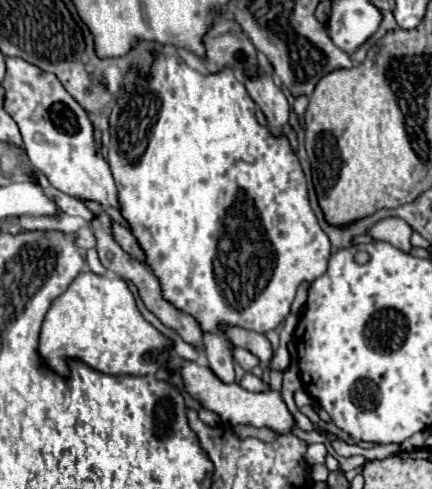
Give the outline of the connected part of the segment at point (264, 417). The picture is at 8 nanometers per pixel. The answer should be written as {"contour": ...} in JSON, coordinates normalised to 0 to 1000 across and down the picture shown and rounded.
{"contour":[[[426,740],[417,761],[421,761],[421,773],[431,781],[431,798],[449,814],[458,814],[472,826],[472,834],[500,843],[514,855],[514,863],[528,871],[551,871],[551,867],[583,867],[597,875],[616,871],[616,875],[639,879],[644,888],[667,888],[671,875],[681,871],[676,847],[667,843],[662,826],[653,822],[648,802],[620,798],[620,802],[588,806],[588,802],[565,798],[551,785],[519,785],[486,761],[486,753],[468,753],[454,740]]]}

